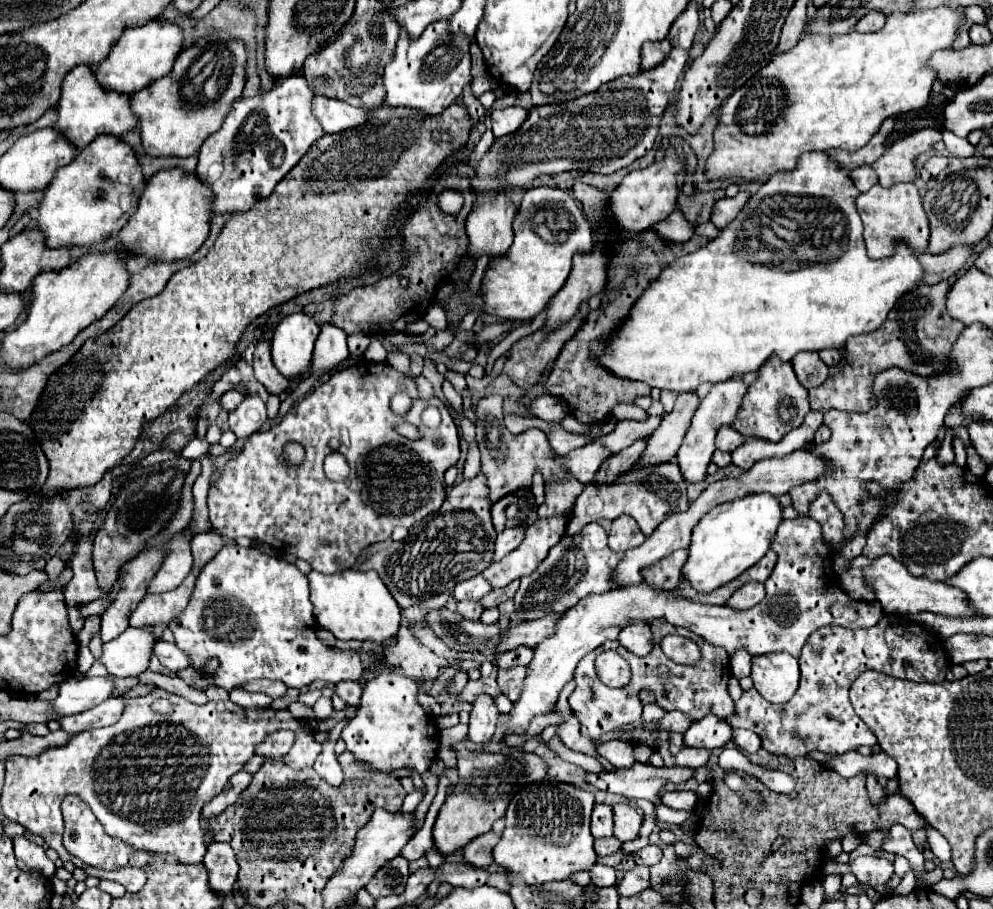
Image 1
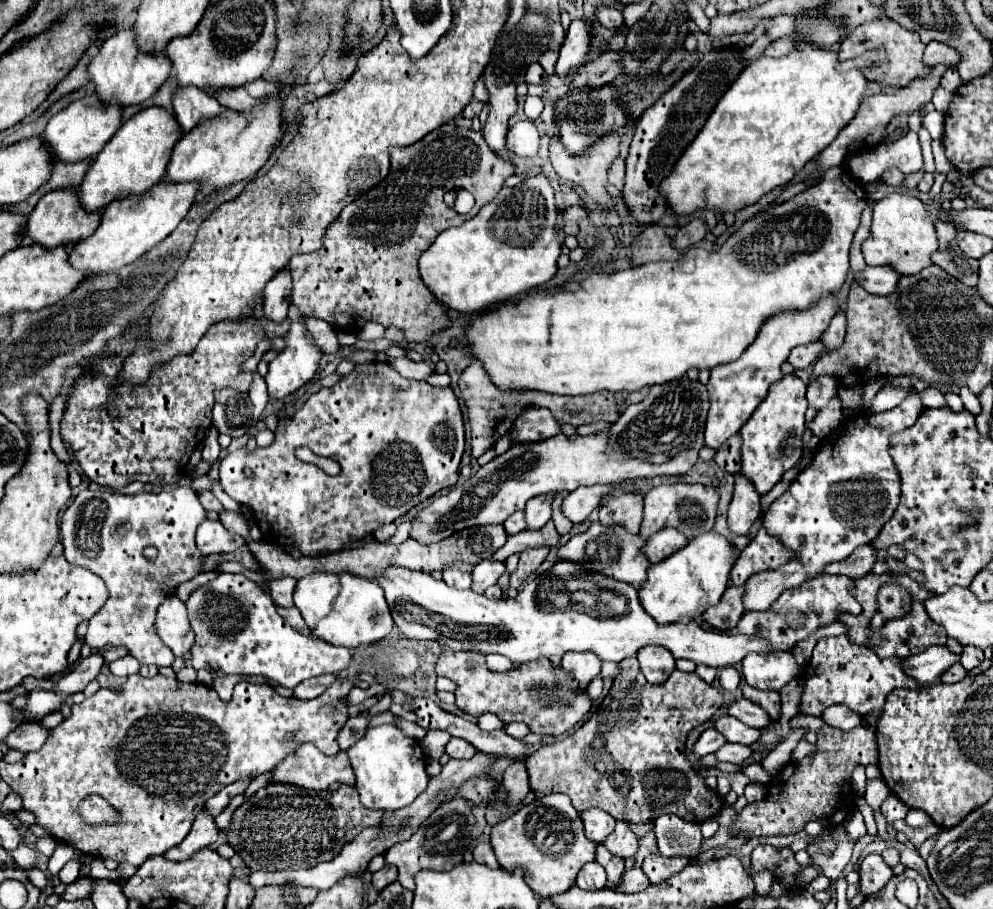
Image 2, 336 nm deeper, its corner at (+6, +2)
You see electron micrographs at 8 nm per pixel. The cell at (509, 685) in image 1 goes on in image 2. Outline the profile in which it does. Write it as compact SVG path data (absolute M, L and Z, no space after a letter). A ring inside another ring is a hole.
M446 649L438 659L436 673L456 683L456 705L464 713L474 717L494 713L504 723L526 723L528 729L538 735L562 735L570 731L592 707L588 693L576 691L576 679L564 673L560 667L548 663L548 659L536 659L536 663L522 663L518 669L494 673L486 667L484 655ZM468 661L476 663L474 669L468 667Z

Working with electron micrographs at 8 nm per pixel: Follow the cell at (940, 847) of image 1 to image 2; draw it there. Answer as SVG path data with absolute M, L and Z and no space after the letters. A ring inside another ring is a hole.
M910 809L904 821L906 821L906 825L910 825L910 827L924 827L924 825L928 825L932 819L930 819L930 817L928 817L924 811Z

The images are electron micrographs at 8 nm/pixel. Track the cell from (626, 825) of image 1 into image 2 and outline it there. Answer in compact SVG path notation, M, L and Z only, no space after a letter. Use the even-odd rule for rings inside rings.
M618 821L614 833L610 833L606 837L604 847L610 853L614 853L614 855L618 855L622 859L628 859L628 857L634 857L636 855L636 851L638 851L638 839L630 831L630 827L628 827L626 821Z

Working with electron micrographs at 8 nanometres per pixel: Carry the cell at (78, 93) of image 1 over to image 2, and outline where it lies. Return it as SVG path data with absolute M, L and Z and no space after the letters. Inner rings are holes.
M120 29L102 43L100 53L92 59L88 67L88 75L94 83L94 91L104 103L118 99L122 107L128 107L150 99L158 91L158 87L168 79L170 69L172 67L168 67L164 51L160 55L140 55L140 51L136 51L136 39L132 39L132 31Z

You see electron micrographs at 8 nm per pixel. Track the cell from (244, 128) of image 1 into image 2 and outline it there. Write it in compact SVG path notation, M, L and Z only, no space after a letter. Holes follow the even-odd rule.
M184 87L184 91L172 93L172 105L176 111L176 119L184 131L194 129L202 119L220 115L224 107L208 97L204 91L196 91L196 87Z

